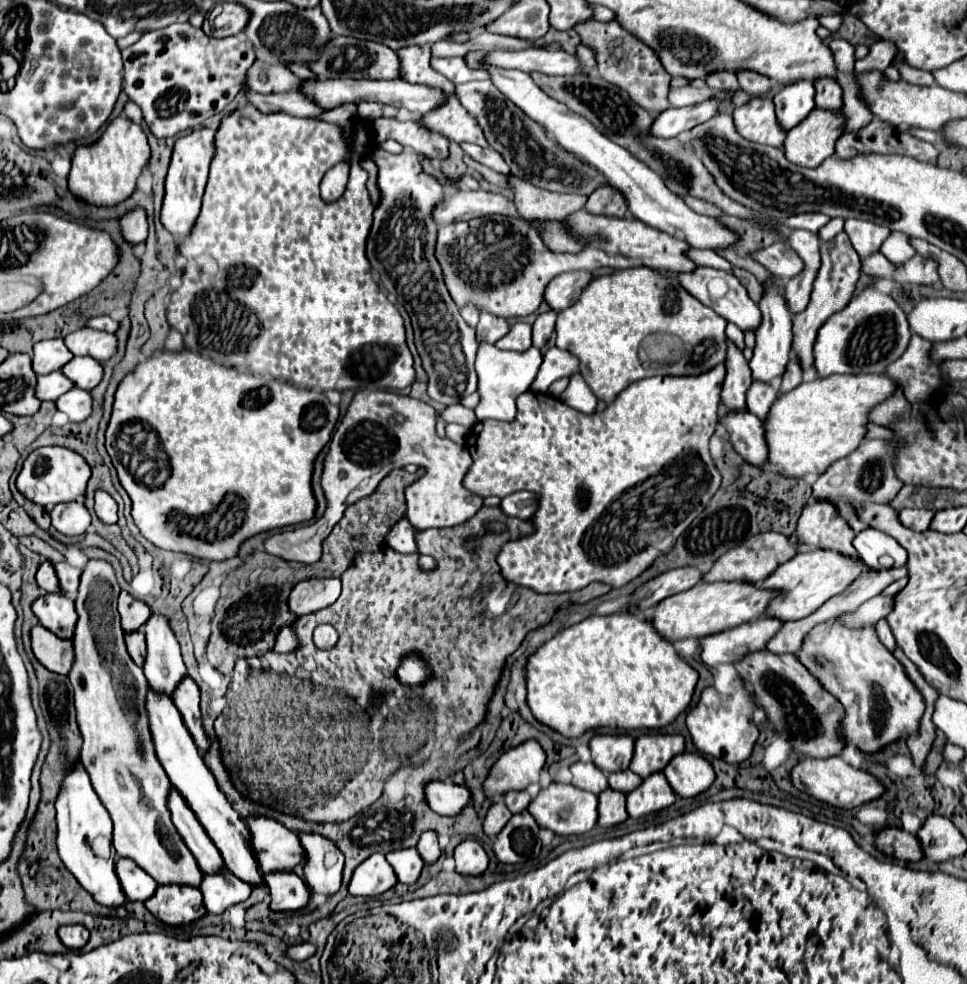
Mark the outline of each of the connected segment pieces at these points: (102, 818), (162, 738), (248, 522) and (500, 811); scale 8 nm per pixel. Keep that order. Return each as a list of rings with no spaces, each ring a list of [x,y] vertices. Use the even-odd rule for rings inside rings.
[[[78,763],[76,769],[64,779],[62,791],[56,799],[56,821],[58,821],[58,853],[64,861],[66,869],[80,881],[80,885],[94,897],[96,903],[106,907],[120,907],[126,903],[126,895],[122,893],[122,885],[116,877],[116,863],[114,863],[114,849],[110,847],[110,857],[102,859],[98,857],[90,847],[88,839],[94,839],[98,835],[112,837],[112,821],[104,805],[100,803],[98,795],[94,793],[88,773]]]
[[[148,687],[146,695],[146,709],[148,709],[148,727],[152,733],[156,757],[164,771],[170,777],[170,783],[178,793],[188,801],[188,807],[194,811],[206,833],[212,837],[214,845],[218,847],[220,855],[224,857],[224,865],[242,881],[246,881],[252,887],[258,887],[264,883],[264,877],[258,873],[256,857],[252,857],[252,835],[248,833],[248,827],[238,817],[238,813],[232,809],[228,799],[222,795],[222,791],[216,785],[214,775],[208,771],[208,767],[202,761],[200,751],[196,749],[196,743],[192,741],[192,735],[186,733],[186,725],[180,719],[180,711],[176,709],[172,697],[158,697]]]
[[[166,351],[148,359],[148,363],[140,363],[136,371],[126,375],[118,385],[106,431],[106,449],[114,459],[122,487],[132,499],[134,523],[150,543],[196,559],[224,561],[236,557],[246,539],[264,531],[310,521],[316,515],[316,497],[312,491],[314,461],[330,441],[338,417],[338,405],[332,405],[322,391],[296,389],[290,383],[238,373],[192,351]],[[128,421],[144,421],[152,425],[160,437],[172,469],[160,489],[144,489],[144,485],[120,465],[120,453],[116,453],[114,441],[116,433],[120,433]]]
[[[498,801],[498,803],[492,803],[488,807],[488,815],[484,819],[484,833],[494,837],[496,833],[500,833],[500,829],[504,829],[504,825],[508,823],[508,819],[512,817],[510,809],[504,805],[504,801]]]

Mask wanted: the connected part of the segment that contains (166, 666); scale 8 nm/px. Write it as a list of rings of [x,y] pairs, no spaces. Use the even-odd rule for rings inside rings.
[[[152,611],[150,619],[144,623],[144,633],[148,643],[144,675],[154,691],[172,695],[178,681],[186,675],[186,665],[168,617]]]

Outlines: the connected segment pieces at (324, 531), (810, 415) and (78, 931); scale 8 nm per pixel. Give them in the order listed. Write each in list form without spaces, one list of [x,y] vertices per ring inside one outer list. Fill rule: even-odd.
[[[362,389],[354,395],[346,415],[342,417],[332,441],[328,455],[324,459],[322,487],[326,491],[328,509],[312,525],[298,527],[292,531],[282,531],[264,541],[264,549],[270,555],[276,555],[286,561],[298,563],[314,563],[320,559],[322,541],[334,529],[334,525],[344,517],[344,509],[362,497],[372,495],[378,483],[394,469],[402,469],[408,463],[422,465],[426,475],[418,479],[405,491],[407,503],[406,517],[418,529],[430,527],[456,527],[482,507],[482,497],[466,491],[462,487],[462,479],[472,465],[472,457],[466,445],[458,445],[448,437],[436,435],[436,421],[443,418],[447,422],[459,420],[463,424],[475,424],[477,418],[474,410],[460,403],[450,405],[440,415],[436,409],[420,399],[382,391],[382,389]]]
[[[832,375],[800,383],[796,389],[778,395],[764,421],[768,463],[782,467],[784,477],[820,475],[824,469],[850,455],[864,439],[868,411],[884,401],[896,383],[886,375]]]
[[[64,925],[58,929],[60,941],[70,949],[82,949],[88,943],[88,929],[84,925]]]

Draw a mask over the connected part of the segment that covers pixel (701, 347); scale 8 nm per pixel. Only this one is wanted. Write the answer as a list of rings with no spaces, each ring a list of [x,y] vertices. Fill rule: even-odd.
[[[634,267],[634,269],[624,269],[624,271],[596,277],[588,285],[588,289],[584,289],[582,297],[574,305],[570,305],[568,309],[558,313],[556,347],[570,351],[572,355],[578,357],[580,373],[582,373],[584,381],[588,383],[588,387],[592,389],[592,393],[596,395],[598,401],[604,401],[606,405],[610,405],[622,389],[626,389],[630,383],[640,381],[644,377],[652,377],[652,375],[688,377],[688,375],[702,375],[702,373],[714,369],[726,357],[724,329],[726,329],[726,319],[720,317],[718,313],[714,313],[710,307],[702,305],[690,293],[686,293],[678,285],[676,279],[660,277],[656,271],[652,271],[648,267]],[[662,333],[668,333],[668,339],[670,339],[668,357],[662,355],[664,353],[662,343],[660,343],[662,339],[656,337],[656,335],[662,337]]]

